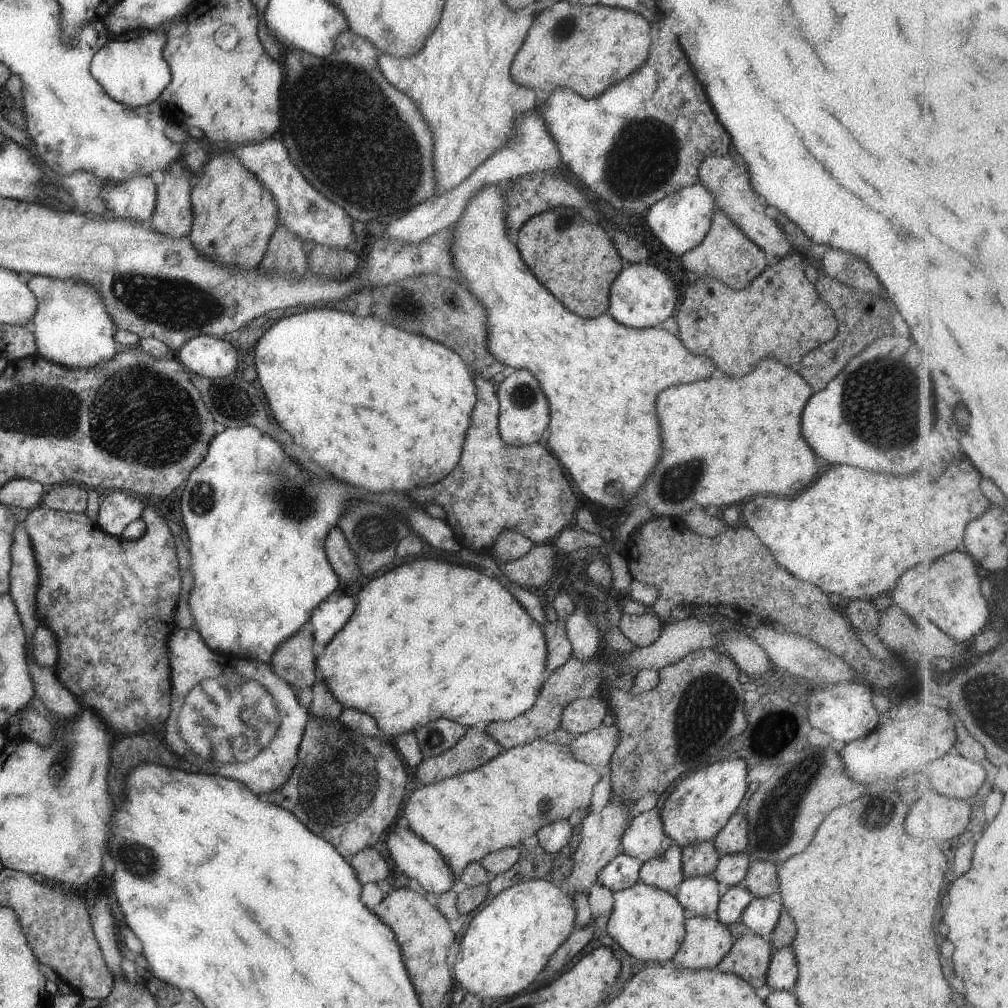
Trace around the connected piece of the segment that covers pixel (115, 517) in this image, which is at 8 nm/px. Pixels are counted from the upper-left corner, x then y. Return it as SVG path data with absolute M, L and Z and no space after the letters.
M129 490L109 492L98 504L96 523L109 536L119 537L127 524L141 518L145 503Z

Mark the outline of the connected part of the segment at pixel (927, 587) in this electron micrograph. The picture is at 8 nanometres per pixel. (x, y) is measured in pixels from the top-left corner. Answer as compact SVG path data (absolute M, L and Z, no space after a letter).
M963 551L947 554L947 556L939 558L935 564L917 564L917 566L909 568L907 572L903 572L903 576L897 580L890 598L893 604L905 606L905 612L917 626L935 624L948 638L959 640L963 644L971 638L971 642L973 642L973 636L976 637L983 630L983 626L987 624L987 618L989 618L989 606L981 594L981 576L977 574L975 564L971 555L965 554Z

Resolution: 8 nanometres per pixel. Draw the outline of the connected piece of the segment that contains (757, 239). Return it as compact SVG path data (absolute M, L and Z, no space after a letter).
M730 151L724 155L706 156L698 168L698 182L701 183L710 193L714 200L714 208L719 209L740 228L740 231L752 240L768 258L777 256L777 260L789 250L789 238L783 230L775 223L775 220L763 213L765 201L757 196L750 185L748 170L745 166L737 166L733 162L733 155Z

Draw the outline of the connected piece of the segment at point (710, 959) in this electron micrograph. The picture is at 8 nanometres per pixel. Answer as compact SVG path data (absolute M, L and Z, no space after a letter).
M687 916L684 929L684 939L669 962L673 968L713 969L735 939L714 916Z

